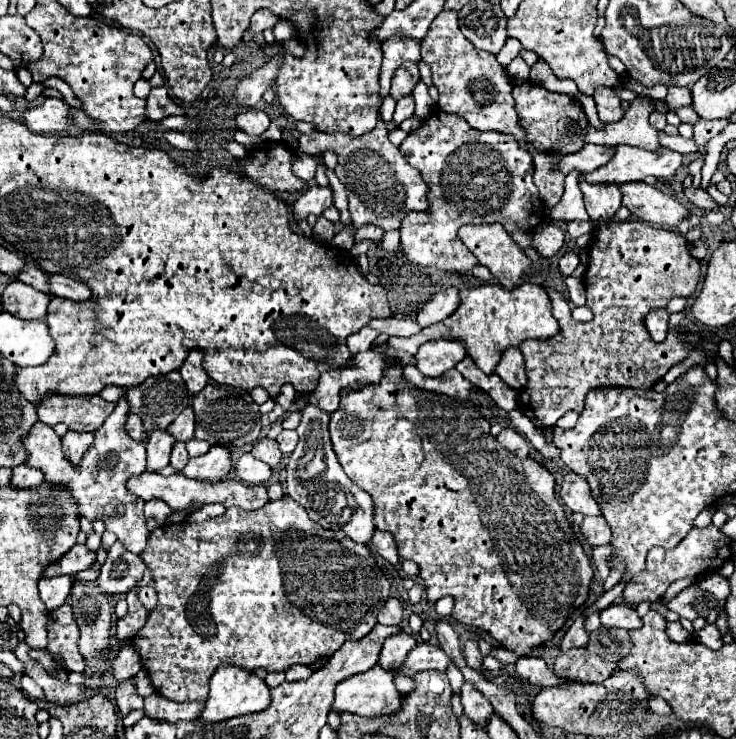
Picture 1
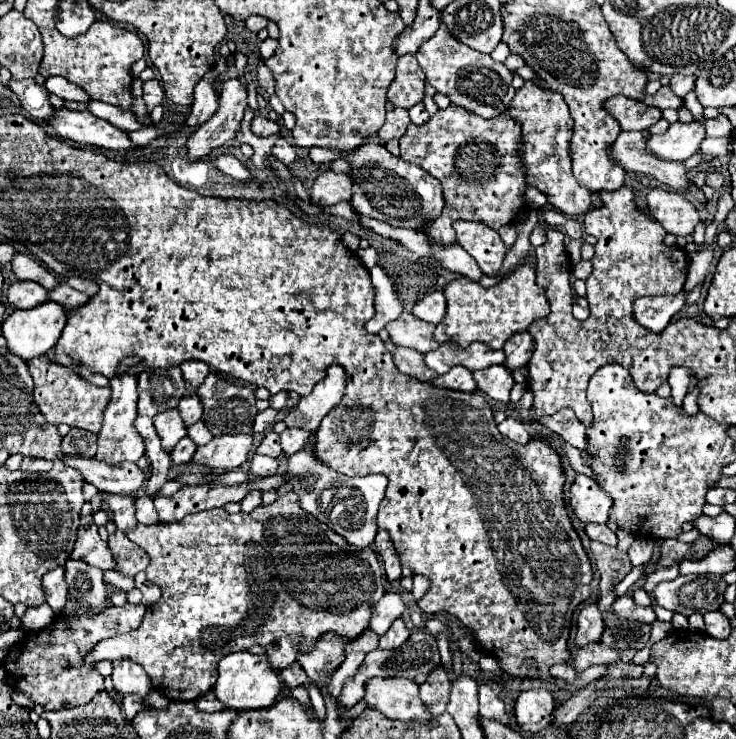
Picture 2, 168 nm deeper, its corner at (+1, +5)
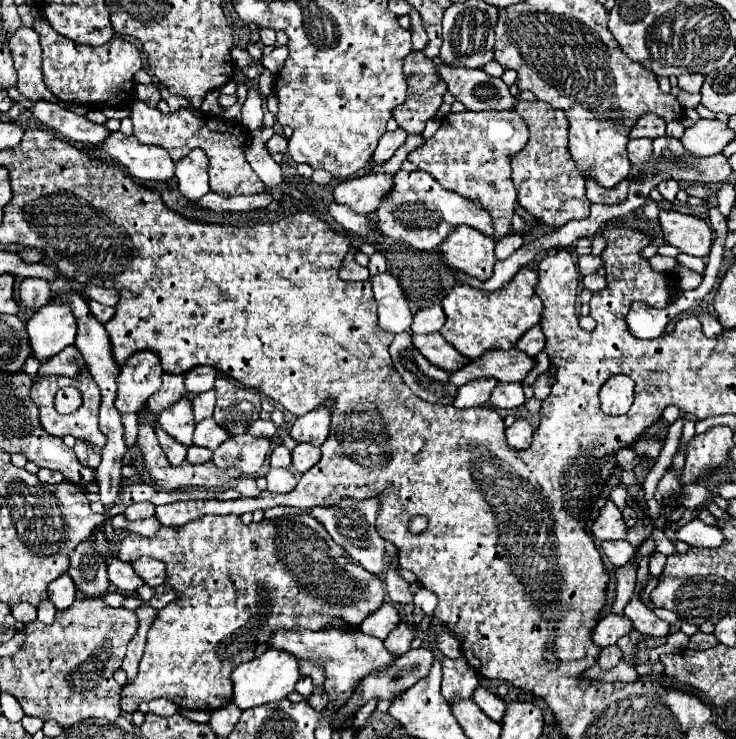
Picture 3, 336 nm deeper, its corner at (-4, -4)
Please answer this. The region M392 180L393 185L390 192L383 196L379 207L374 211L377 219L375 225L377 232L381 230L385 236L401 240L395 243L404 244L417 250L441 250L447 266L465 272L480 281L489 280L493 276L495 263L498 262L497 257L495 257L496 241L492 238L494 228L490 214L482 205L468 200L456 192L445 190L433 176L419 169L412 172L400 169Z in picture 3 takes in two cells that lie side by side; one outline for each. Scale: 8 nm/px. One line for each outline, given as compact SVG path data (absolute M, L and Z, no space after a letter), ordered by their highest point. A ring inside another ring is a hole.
M419 169L412 172L398 170L392 178L393 185L375 209L375 230L391 236L395 243L404 244L421 251L435 251L447 240L452 232L462 225L475 228L485 236L494 236L494 228L490 214L477 202L468 200L438 184L433 176Z
M466 225L456 228L439 246L447 266L478 278L489 280L494 273L496 241Z

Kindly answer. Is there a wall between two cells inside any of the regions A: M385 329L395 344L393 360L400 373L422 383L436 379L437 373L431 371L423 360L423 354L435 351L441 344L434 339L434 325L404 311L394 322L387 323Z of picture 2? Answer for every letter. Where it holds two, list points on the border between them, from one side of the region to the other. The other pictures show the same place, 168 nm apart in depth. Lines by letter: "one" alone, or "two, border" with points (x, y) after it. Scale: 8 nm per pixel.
A: two, border (395, 346), (401, 345), (414, 348), (422, 354)

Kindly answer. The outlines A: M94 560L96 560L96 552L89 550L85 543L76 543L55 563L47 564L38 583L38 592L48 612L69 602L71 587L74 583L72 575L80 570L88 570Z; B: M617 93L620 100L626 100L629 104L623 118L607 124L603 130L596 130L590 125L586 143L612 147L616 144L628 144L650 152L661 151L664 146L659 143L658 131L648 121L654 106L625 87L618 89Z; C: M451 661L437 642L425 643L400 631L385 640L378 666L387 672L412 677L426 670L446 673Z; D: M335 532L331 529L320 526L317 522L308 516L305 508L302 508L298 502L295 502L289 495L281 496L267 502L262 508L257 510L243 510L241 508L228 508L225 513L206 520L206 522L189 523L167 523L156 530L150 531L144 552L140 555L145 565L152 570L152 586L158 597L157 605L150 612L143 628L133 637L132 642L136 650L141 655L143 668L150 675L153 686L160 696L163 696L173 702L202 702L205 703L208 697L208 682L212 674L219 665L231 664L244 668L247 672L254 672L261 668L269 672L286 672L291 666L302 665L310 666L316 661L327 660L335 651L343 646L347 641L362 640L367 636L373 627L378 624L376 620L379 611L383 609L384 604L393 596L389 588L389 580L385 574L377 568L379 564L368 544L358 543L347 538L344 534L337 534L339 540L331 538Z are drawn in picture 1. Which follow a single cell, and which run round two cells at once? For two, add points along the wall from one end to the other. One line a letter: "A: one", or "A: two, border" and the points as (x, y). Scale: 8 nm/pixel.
A: two, border (71, 576), (62, 574), (42, 577)
B: one
C: two, border (419, 640), (407, 653), (396, 670), (397, 673)
D: one

